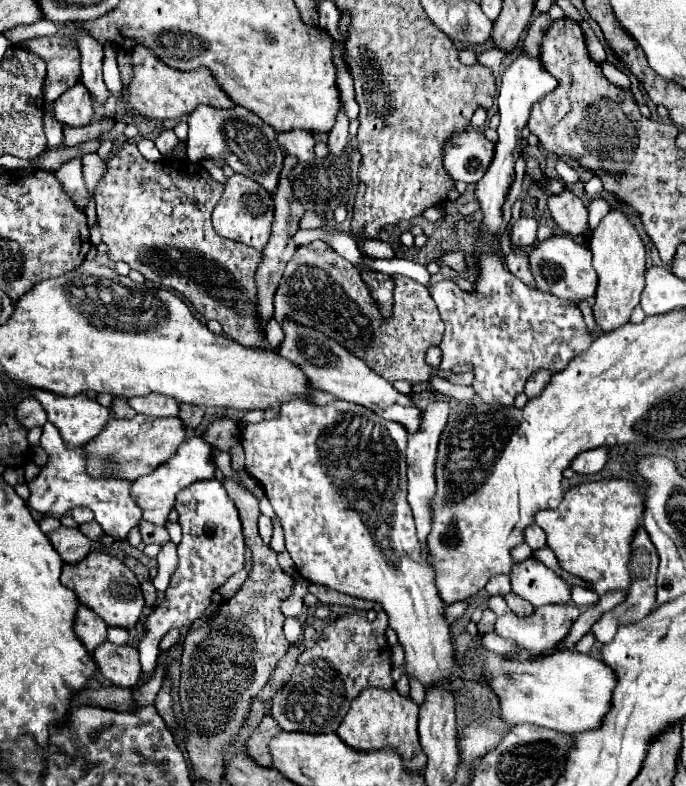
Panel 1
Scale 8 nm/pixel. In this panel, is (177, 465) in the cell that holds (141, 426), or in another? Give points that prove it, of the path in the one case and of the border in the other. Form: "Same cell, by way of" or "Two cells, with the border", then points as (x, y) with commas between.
Two cells, with the border (132, 482), (153, 472), (159, 465), (172, 458), (189, 433)

